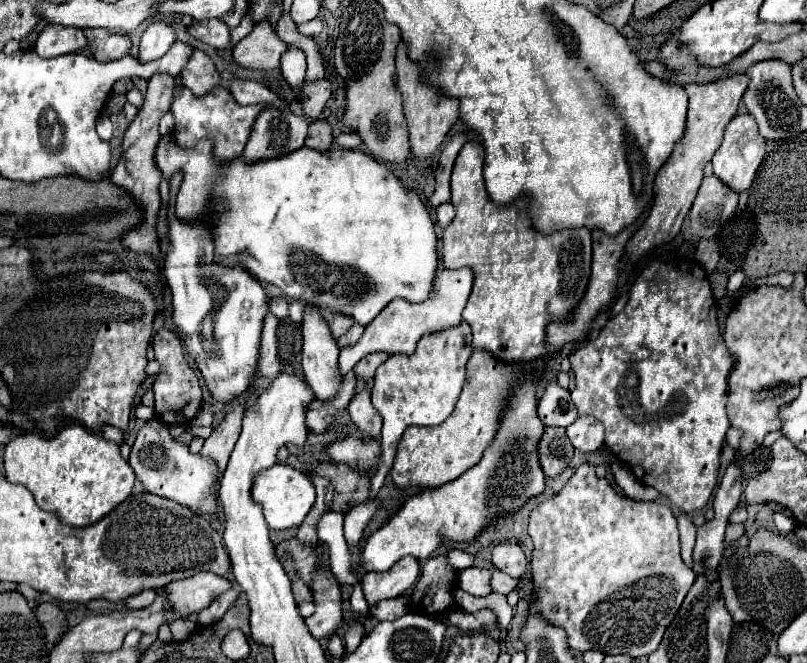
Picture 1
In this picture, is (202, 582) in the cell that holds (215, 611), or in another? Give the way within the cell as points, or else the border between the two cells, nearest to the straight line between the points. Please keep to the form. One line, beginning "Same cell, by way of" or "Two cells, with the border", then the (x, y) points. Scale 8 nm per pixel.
Two cells, with the border (199, 614), (203, 610), (207, 609), (213, 603), (213, 601), (215, 601), (215, 599), (217, 599), (220, 595), (223, 595), (223, 593), (236, 587)

